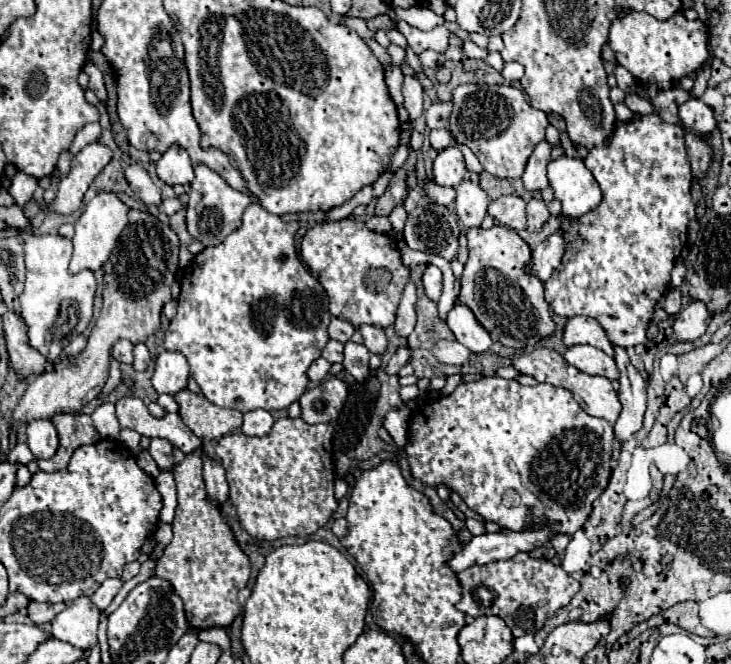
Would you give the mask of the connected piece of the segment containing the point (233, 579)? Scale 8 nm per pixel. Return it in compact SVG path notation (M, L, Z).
M199 453L187 455L179 465L173 467L173 473L175 473L175 481L177 481L179 505L177 505L177 513L173 519L173 539L167 545L163 557L159 559L159 563L155 567L155 575L159 575L161 579L167 579L171 583L173 591L183 599L185 615L187 615L191 629L201 631L201 629L211 629L211 627L229 627L233 623L233 619L241 613L237 595L241 589L247 587L247 581L249 581L249 573L251 573L249 557L237 545L235 535L233 535L223 511L219 507L215 507L215 503L209 503L203 475L201 475Z

